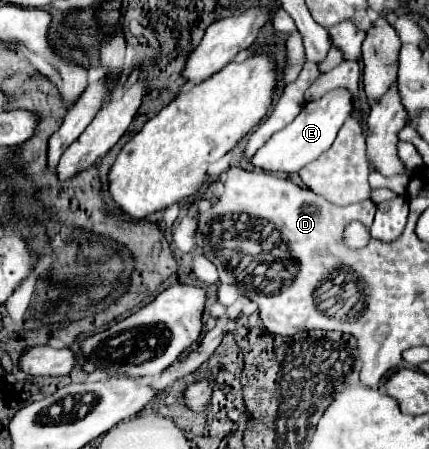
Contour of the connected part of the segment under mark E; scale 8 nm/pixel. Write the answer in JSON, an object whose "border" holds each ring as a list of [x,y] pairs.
{"border":[[[334,89],[328,91],[322,99],[306,103],[302,113],[282,131],[274,133],[268,143],[252,157],[252,163],[256,167],[262,167],[266,171],[284,171],[284,173],[296,173],[316,157],[320,157],[330,145],[334,143],[340,127],[354,111],[354,99],[348,89]]]}

